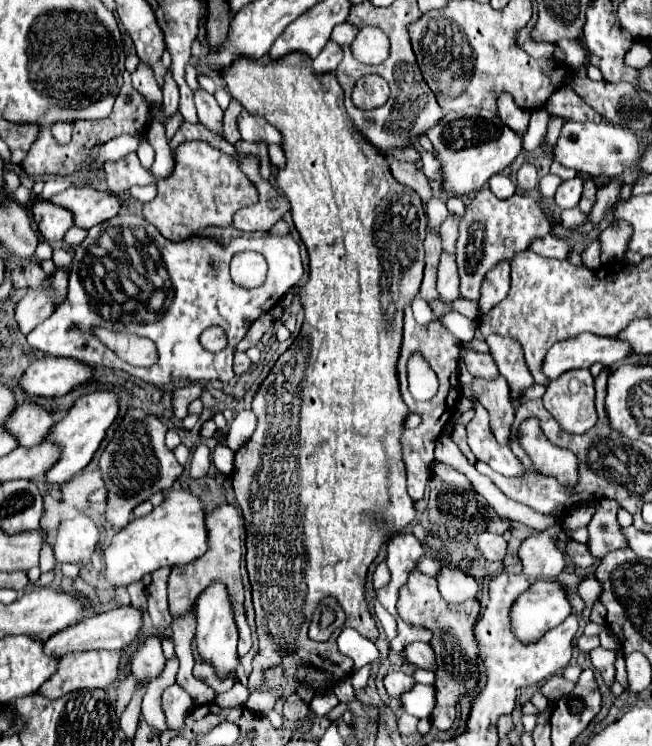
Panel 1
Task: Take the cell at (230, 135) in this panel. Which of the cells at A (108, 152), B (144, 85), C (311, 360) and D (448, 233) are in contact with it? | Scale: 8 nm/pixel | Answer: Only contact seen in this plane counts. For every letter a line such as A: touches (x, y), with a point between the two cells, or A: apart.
A: apart
B: apart
C: touches (239, 102)
D: apart

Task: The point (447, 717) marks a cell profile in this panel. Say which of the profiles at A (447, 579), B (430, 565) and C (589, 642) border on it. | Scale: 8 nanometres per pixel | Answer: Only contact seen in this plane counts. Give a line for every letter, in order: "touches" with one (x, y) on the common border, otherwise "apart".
A: touches (447, 599)
B: touches (425, 574)
C: apart

